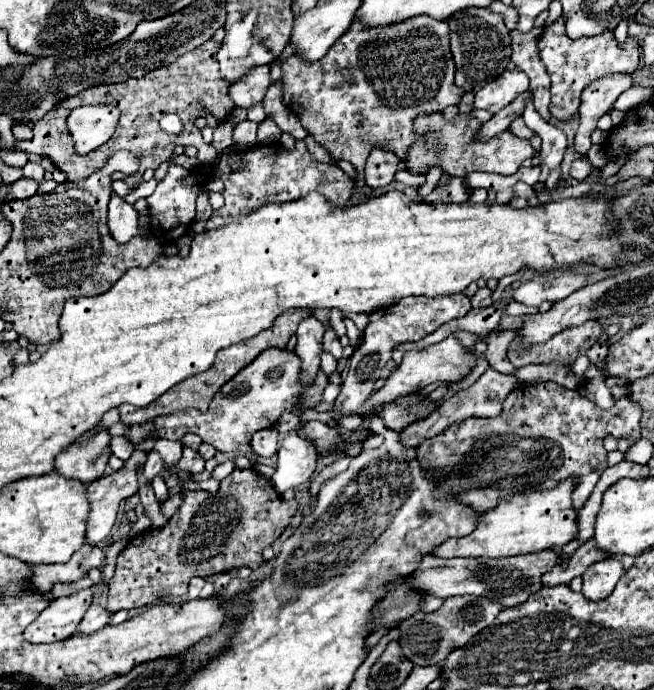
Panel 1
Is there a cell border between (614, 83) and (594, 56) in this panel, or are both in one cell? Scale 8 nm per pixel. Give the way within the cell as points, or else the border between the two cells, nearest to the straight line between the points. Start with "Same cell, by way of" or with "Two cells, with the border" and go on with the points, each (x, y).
Two cells, with the border (578, 114), (581, 94), (591, 82), (614, 73), (635, 75)

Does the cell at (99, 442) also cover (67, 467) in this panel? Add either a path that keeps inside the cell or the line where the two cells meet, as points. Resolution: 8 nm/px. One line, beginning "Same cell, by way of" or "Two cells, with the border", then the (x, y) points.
Same cell, by way of (67, 465)

